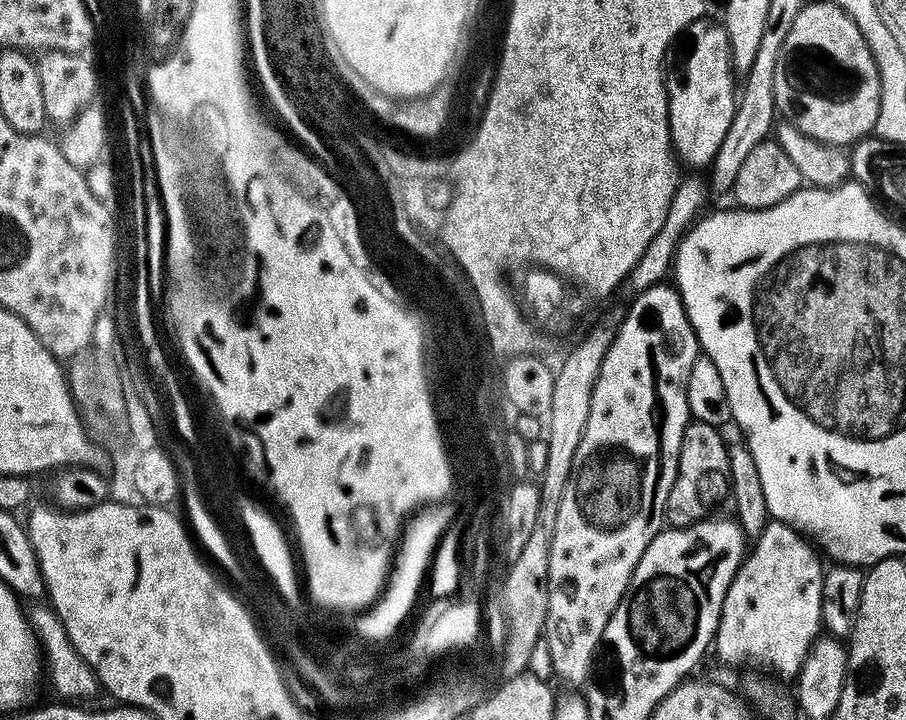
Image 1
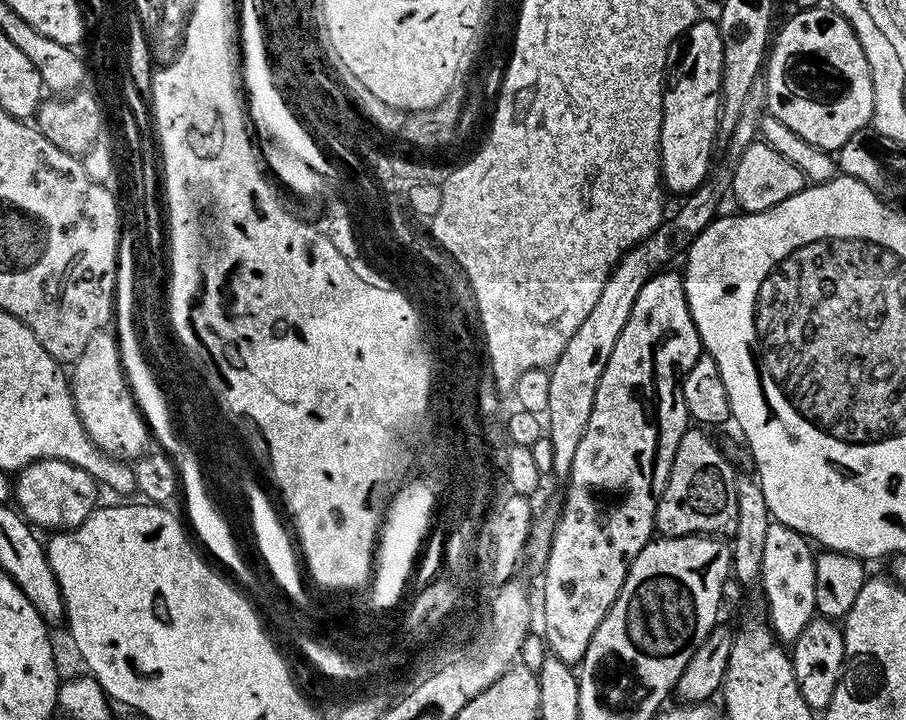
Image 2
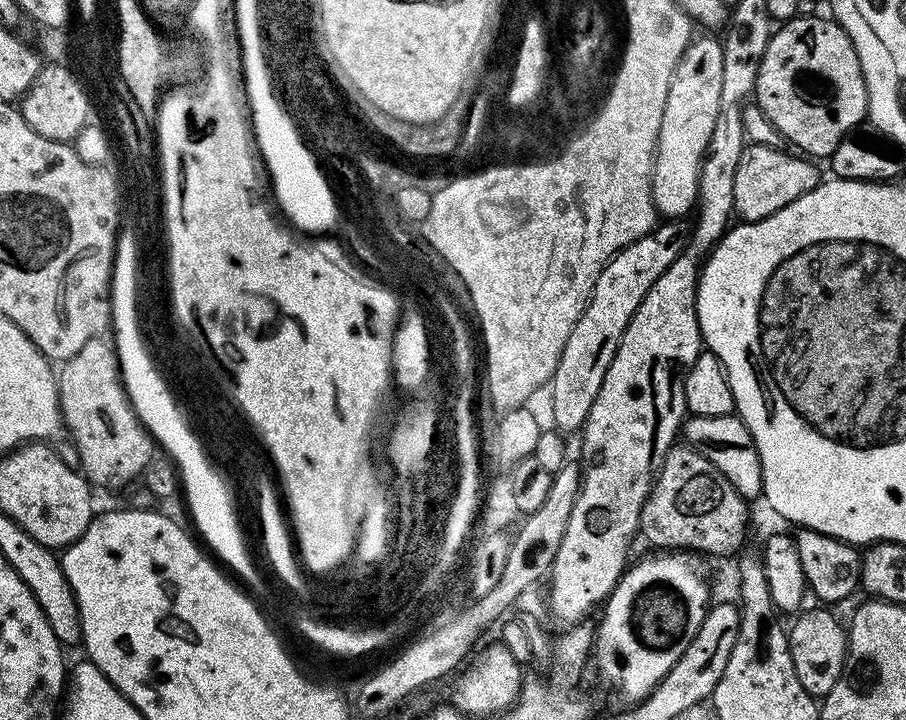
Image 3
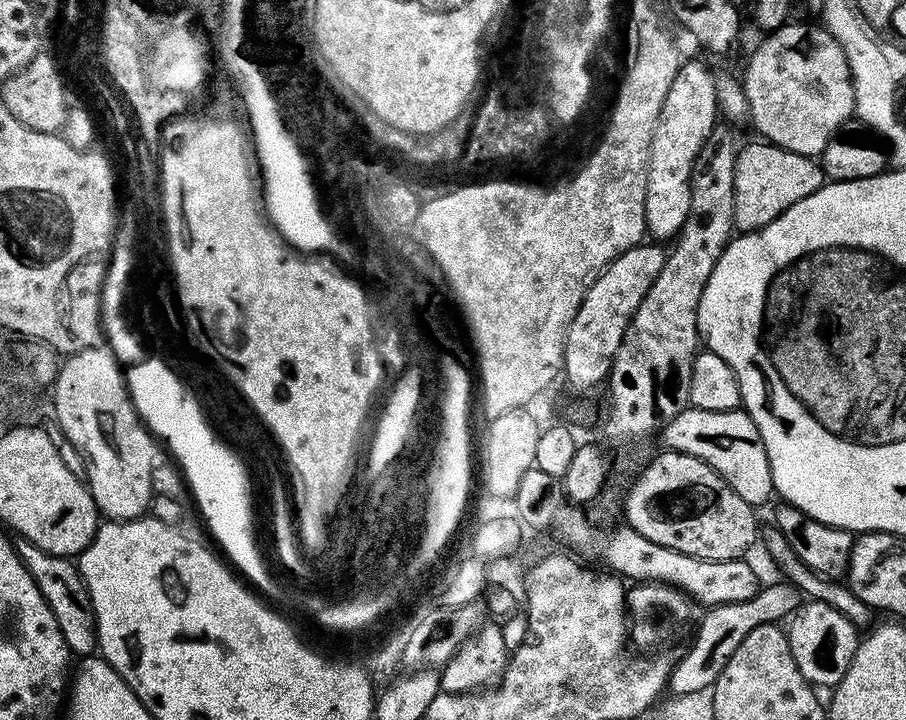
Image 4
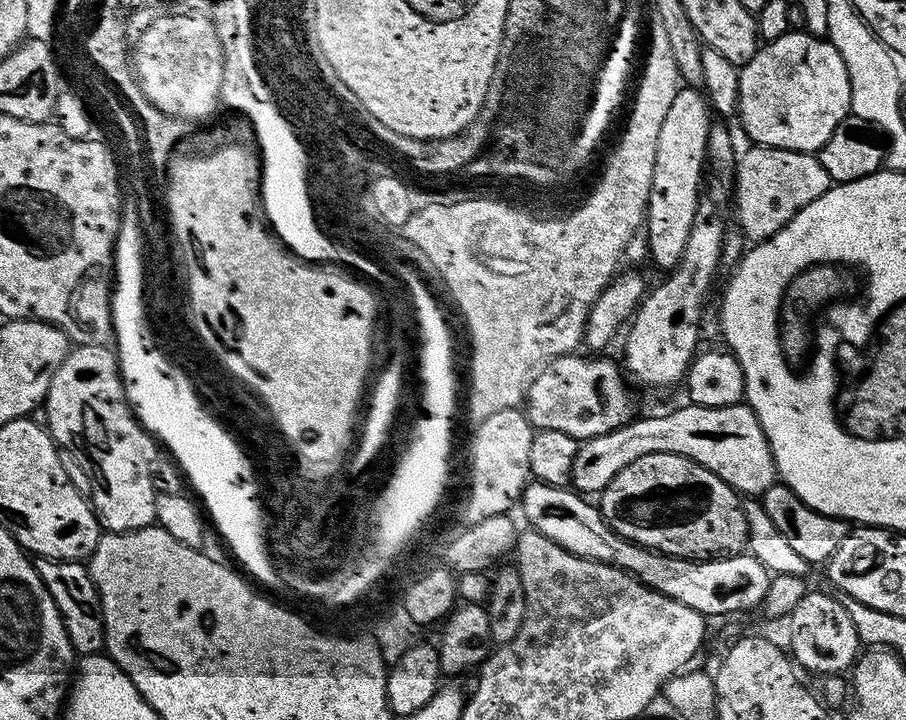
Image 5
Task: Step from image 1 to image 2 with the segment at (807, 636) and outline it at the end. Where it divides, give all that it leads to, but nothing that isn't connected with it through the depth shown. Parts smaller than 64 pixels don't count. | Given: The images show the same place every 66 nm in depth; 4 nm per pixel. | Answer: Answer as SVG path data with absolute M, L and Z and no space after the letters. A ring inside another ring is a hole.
M772 522L766 531L759 587L764 587L768 619L772 631L781 641L796 641L804 627L817 615L814 594L814 566L816 556L808 537L790 526Z

